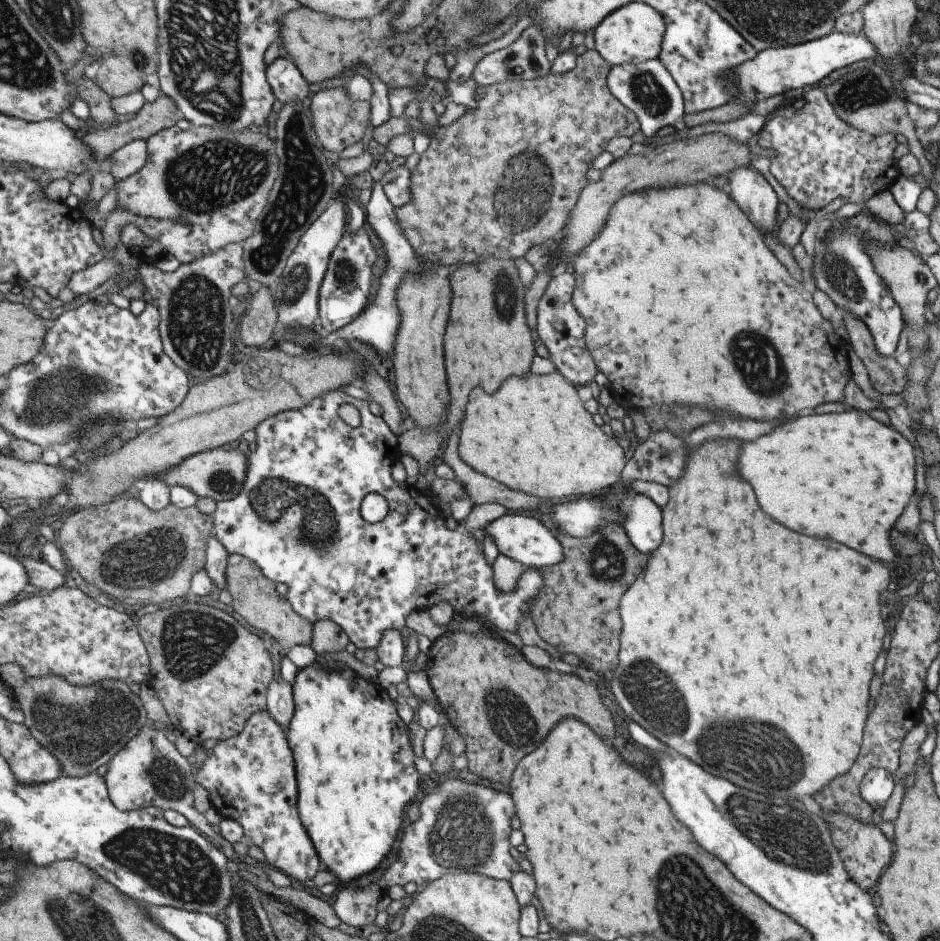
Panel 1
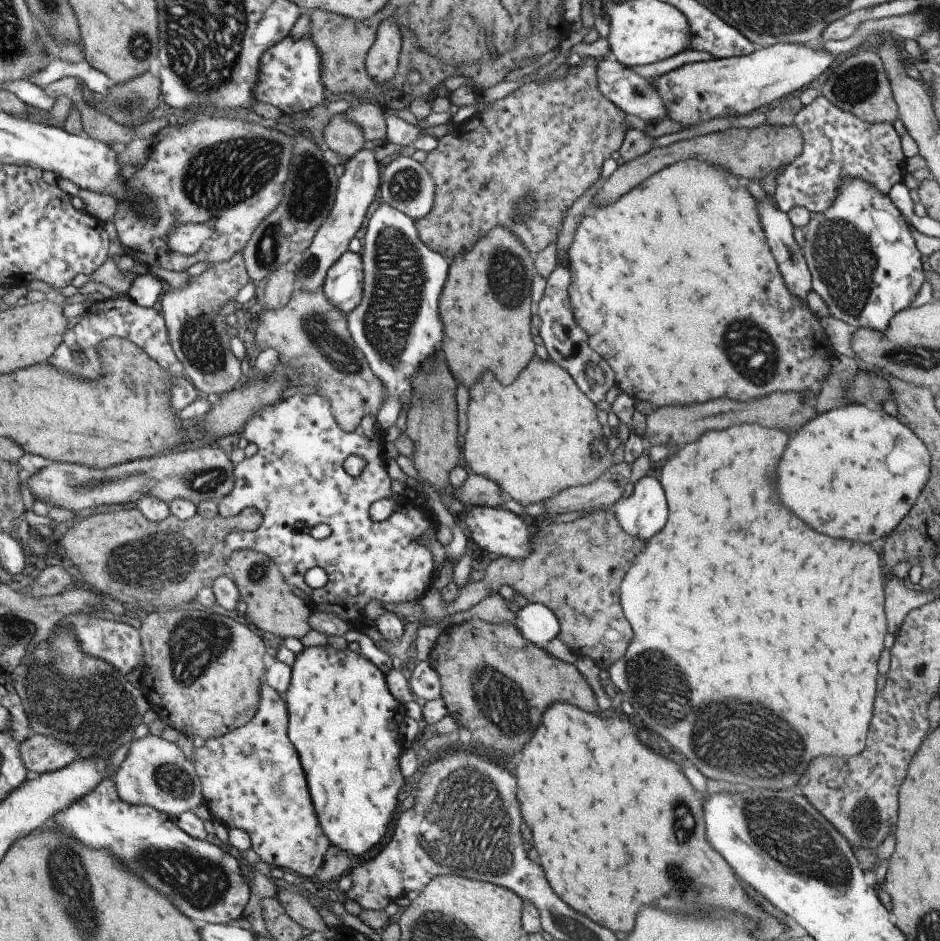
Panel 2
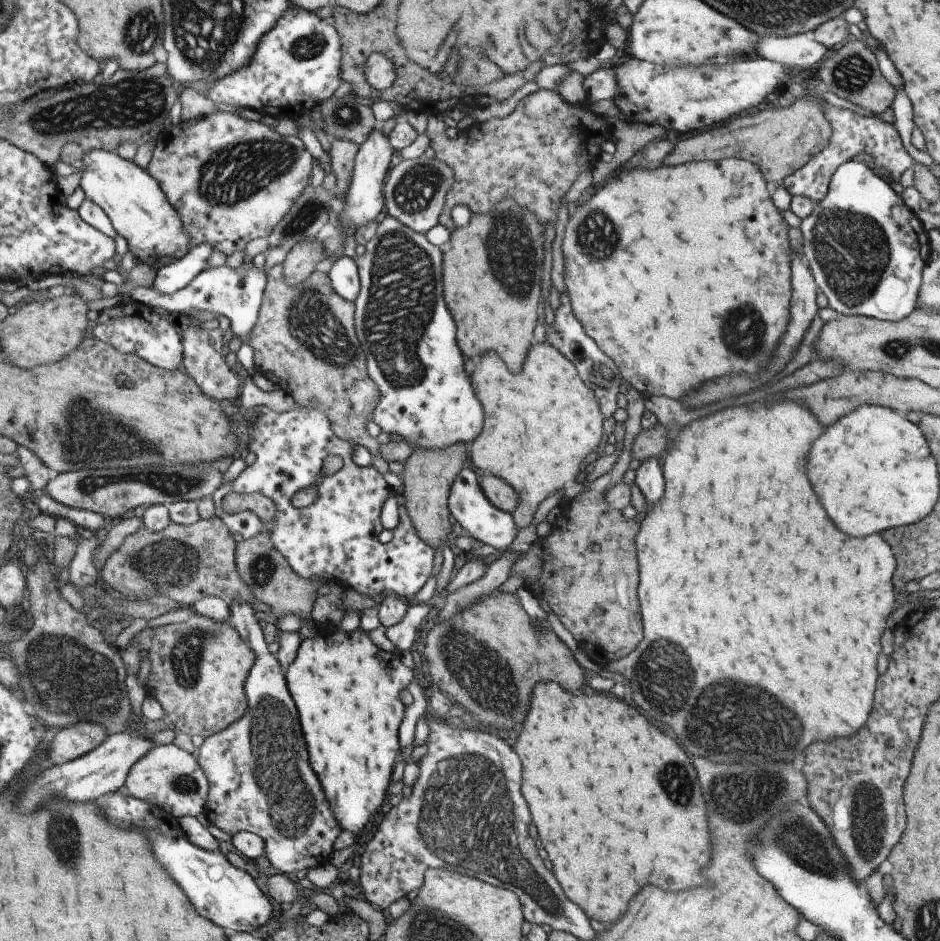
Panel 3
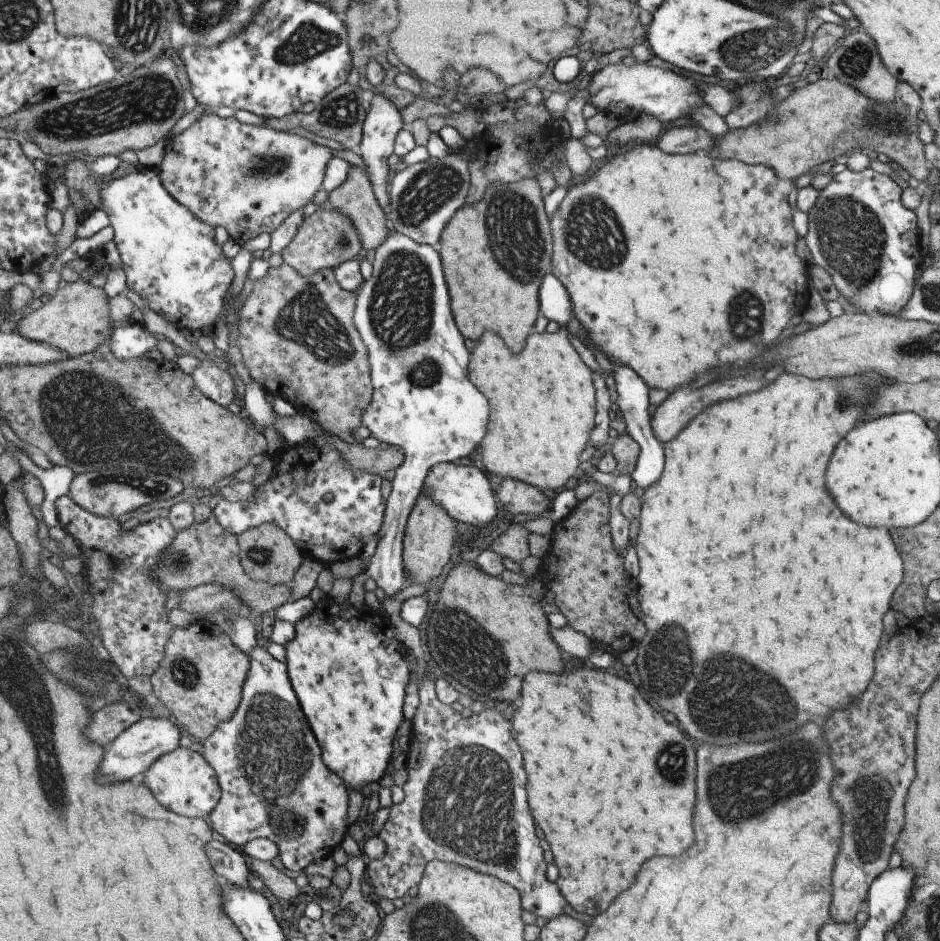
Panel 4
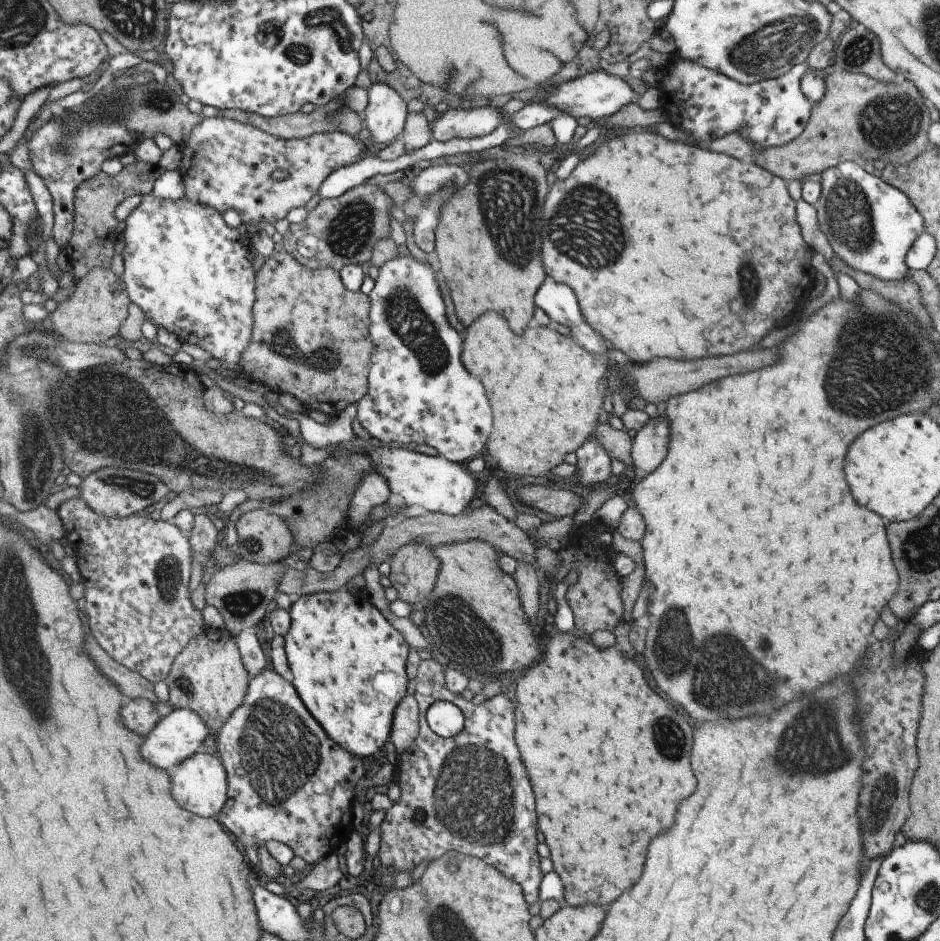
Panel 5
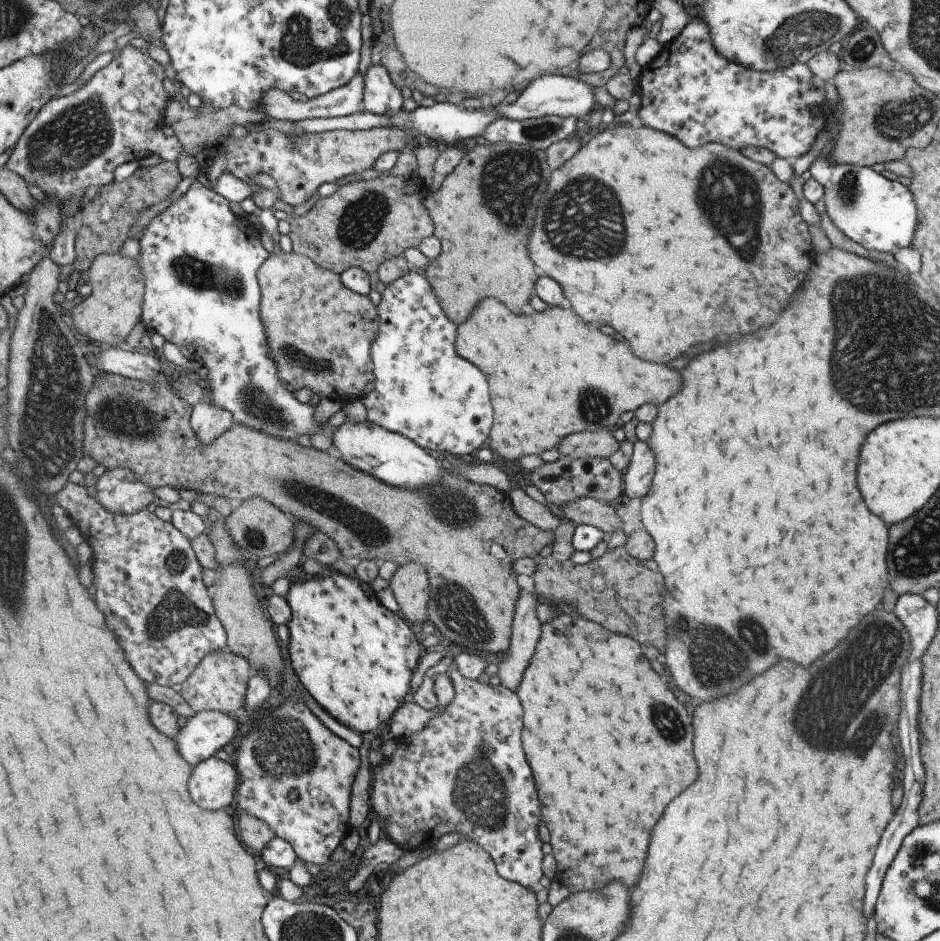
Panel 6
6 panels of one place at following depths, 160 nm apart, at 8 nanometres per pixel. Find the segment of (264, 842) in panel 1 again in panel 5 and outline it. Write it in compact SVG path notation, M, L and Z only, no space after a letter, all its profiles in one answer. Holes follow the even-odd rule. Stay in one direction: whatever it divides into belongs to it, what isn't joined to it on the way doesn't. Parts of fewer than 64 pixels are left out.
M266 668L255 678L248 679L243 702L215 735L217 758L226 772L226 799L216 814L217 820L243 844L243 854L252 867L258 863L256 844L261 841L282 842L295 856L313 864L348 840L353 831L352 797L356 784L364 776L361 758L327 738L305 710L291 683Z

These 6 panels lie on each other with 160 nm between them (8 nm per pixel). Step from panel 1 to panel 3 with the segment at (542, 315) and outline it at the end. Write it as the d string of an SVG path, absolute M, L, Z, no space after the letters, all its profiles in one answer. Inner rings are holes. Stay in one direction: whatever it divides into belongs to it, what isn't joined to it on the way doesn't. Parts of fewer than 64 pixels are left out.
M566 292L559 296L560 306L554 312L554 320L551 326L546 326L546 341L556 348L567 360L571 361L576 368L578 377L590 388L597 399L599 410L603 418L612 416L616 409L615 396L620 392L620 374L616 370L615 363L597 348L597 345L589 338L579 321L573 316L570 309L570 302Z

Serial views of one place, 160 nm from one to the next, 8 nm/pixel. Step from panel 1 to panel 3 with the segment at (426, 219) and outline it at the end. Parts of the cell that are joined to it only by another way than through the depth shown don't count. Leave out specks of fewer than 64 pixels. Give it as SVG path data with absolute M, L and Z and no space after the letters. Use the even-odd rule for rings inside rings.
M539 89L524 96L505 117L491 117L453 133L448 132L444 126L444 113L428 116L424 132L428 146L433 149L434 156L447 163L454 172L451 188L447 191L445 204L438 216L438 224L451 232L455 228L449 215L453 206L463 204L471 212L487 212L495 202L506 196L513 197L519 206L534 212L543 230L544 222L553 223L556 220L559 197L567 192L579 173L595 168L594 164L599 160L599 145L610 140L610 129L603 117L590 111L591 102L593 101L585 98L583 102L569 104L559 94Z

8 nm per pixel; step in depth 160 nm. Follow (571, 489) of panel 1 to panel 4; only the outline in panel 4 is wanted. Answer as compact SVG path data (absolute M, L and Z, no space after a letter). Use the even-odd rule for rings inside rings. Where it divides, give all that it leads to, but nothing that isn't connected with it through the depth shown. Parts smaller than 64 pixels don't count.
M560 327L555 333L543 332L543 334L529 334L527 336L527 342L525 342L525 348L517 354L505 350L505 344L501 342L501 338L495 334L495 332L483 332L483 336L475 342L473 346L473 352L469 356L469 366L467 366L467 378L471 381L471 384L483 392L483 396L487 398L489 402L489 426L487 426L487 432L485 436L480 440L478 444L479 456L482 458L478 461L480 467L483 467L486 472L491 472L491 474L499 477L511 477L512 479L517 479L523 481L524 483L529 483L539 490L555 490L555 488L561 488L561 486L569 485L573 479L573 473L577 464L579 464L579 453L588 444L588 434L594 423L594 414L596 410L594 409L594 386L592 383L592 370L589 369L579 357L579 354L573 349L573 346L569 343L567 339L566 329ZM511 524L502 534L490 543L489 548L498 555L520 564L530 555L526 541L527 532L518 524Z

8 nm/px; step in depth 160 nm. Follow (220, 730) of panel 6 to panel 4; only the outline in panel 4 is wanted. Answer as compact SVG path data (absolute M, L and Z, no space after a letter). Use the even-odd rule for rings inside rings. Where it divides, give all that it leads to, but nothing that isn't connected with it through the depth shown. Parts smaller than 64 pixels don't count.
M170 718L139 719L135 724L126 728L123 734L119 734L107 748L103 768L99 768L99 780L119 782L119 780L129 780L135 774L143 774L160 756L179 748L180 737L181 732L178 726Z

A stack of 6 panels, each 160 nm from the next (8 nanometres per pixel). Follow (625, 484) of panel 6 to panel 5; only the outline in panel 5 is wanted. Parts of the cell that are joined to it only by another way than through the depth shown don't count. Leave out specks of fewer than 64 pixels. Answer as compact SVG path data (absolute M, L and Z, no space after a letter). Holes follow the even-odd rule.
M666 415L664 417L657 416L656 418L649 419L647 425L636 432L632 438L632 445L630 448L630 457L632 462L632 470L634 474L633 483L646 477L650 472L653 472L659 462L663 460L667 452L667 421Z

